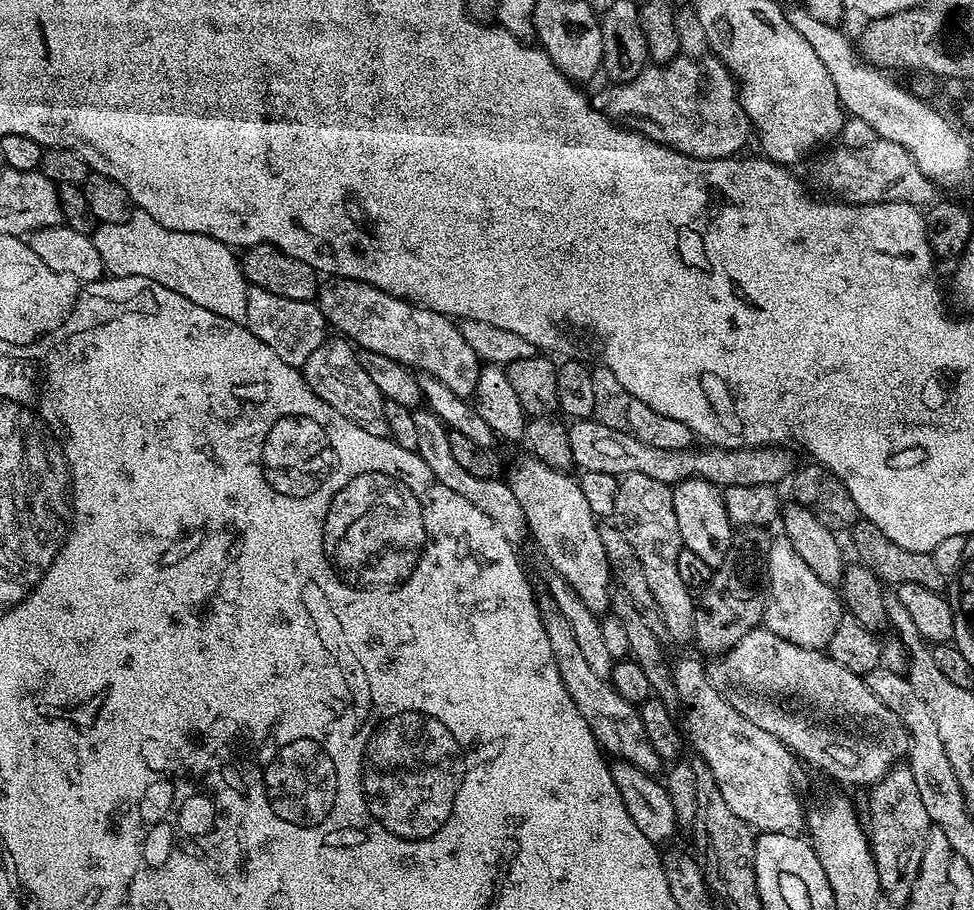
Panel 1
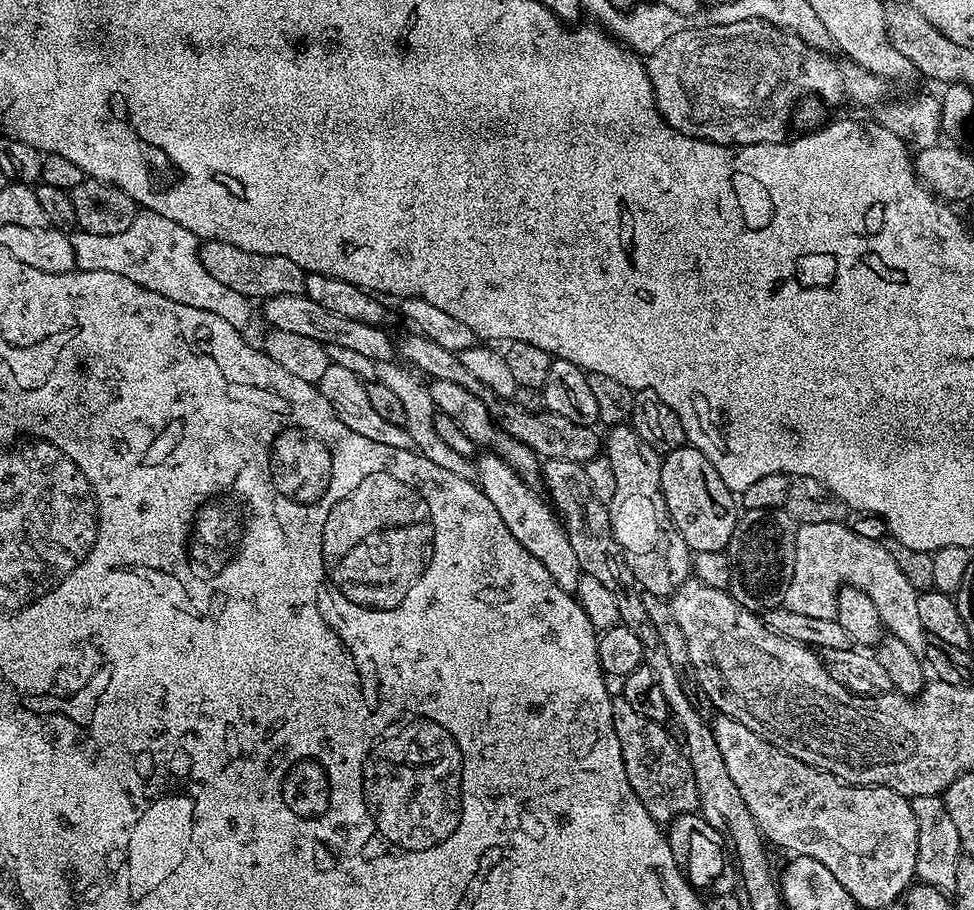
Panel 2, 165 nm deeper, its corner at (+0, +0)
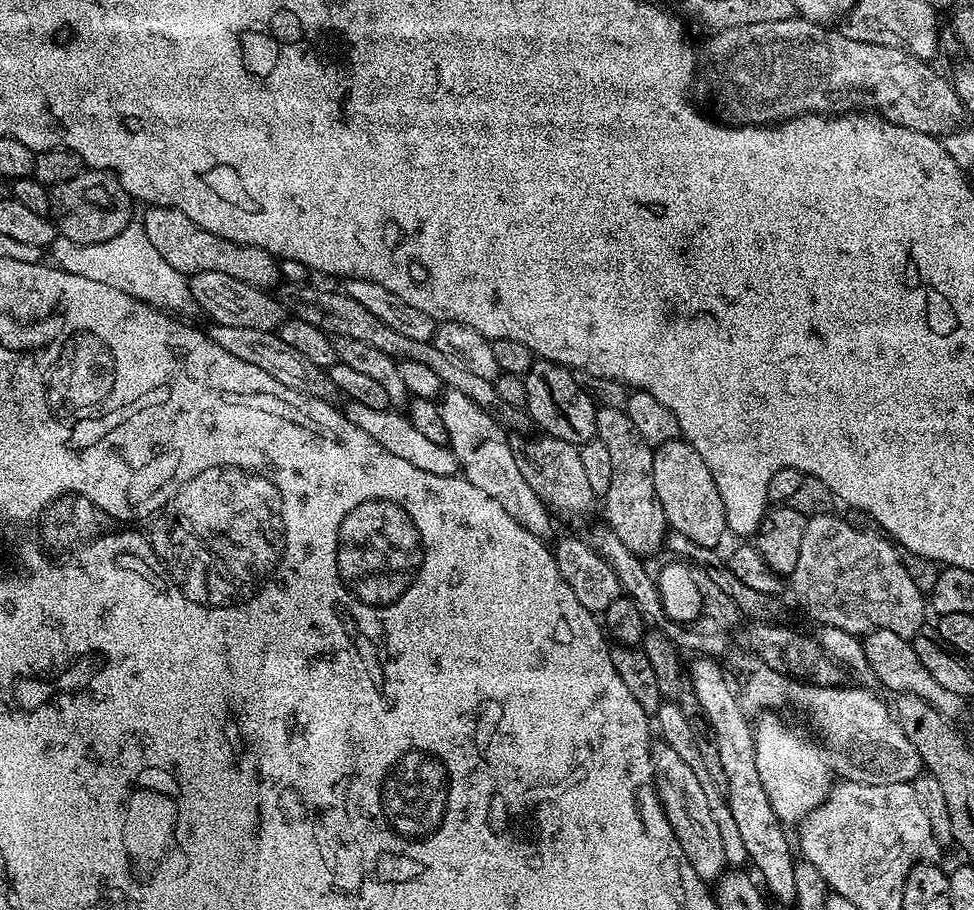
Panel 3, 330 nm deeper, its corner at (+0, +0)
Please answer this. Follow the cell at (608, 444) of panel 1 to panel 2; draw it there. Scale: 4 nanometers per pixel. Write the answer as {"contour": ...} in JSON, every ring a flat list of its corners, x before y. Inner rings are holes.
{"contour":[[408,330,405,336,396,336,394,340,394,352,405,365,413,366,419,373,425,372,432,380,445,380,446,382,458,382,458,386,466,386,470,394,476,394,486,404,486,410,496,421,496,425,503,432,508,432,515,440,530,446,537,456,544,460,561,460,562,462,578,462,584,465,587,460,601,455,602,436,596,433,595,427,587,428,578,422,570,422,570,418,562,418,562,414,554,414,547,410,543,412,530,412,522,410,522,406,511,399,494,394,466,366,462,366,459,355,438,346,438,342,430,342,430,338,420,335,415,330]]}

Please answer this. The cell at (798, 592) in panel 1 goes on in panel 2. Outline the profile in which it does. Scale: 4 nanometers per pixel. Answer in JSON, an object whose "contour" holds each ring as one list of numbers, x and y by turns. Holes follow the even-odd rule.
{"contour":[[810,522,799,525,796,529,796,549,794,550,794,574,790,578,790,586,784,595,783,607,794,614,806,614,810,618,836,619,836,599,841,588,847,587,862,590,870,598,874,598,874,606,878,606,878,614,885,629,891,635,902,638,906,646,916,653,923,653,924,645,928,643,928,633,922,626,922,618,918,618,918,590,910,586,906,574,902,574,898,562,890,554,890,550,876,540,855,532,844,522]]}

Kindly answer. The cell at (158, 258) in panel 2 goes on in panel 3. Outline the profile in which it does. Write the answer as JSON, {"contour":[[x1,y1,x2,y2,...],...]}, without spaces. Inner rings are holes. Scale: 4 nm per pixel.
{"contour":[[143,223,128,224,122,234,106,242,93,244,75,244,70,242,70,238,57,235,50,246,51,252,51,263,66,274,78,274,78,278,90,278,94,282,106,282,106,286,114,286,114,290,122,290,169,314,193,311,189,277,174,270,174,266,170,266,170,262,166,262,166,258,162,258,154,246,150,246,150,238,146,238]]}

